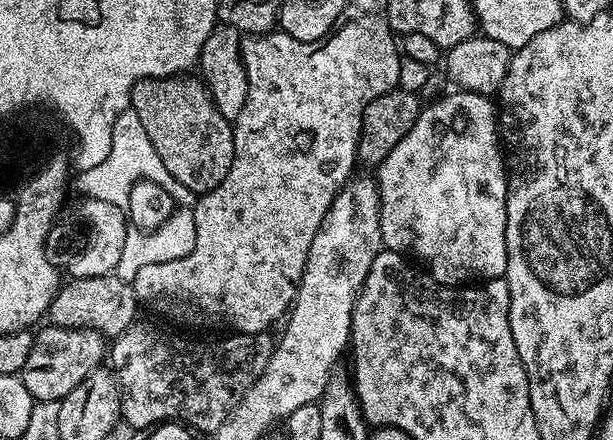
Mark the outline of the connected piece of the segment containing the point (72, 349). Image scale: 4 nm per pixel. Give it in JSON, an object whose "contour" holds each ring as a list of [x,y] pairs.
{"contour":[[[52,323],[46,326],[46,329],[36,330],[31,355],[27,355],[27,363],[23,363],[19,374],[34,402],[62,401],[87,379],[87,375],[91,375],[91,371],[102,368],[107,357],[106,338],[94,329],[68,329]]]}

